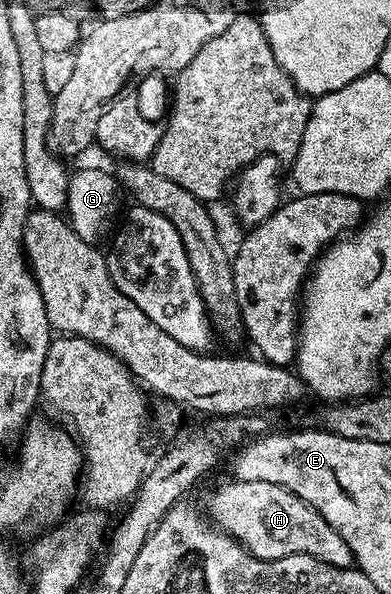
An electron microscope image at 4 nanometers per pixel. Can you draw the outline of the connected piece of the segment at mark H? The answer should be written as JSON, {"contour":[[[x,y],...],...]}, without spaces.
{"contour":[[[229,479],[209,497],[207,516],[218,529],[233,537],[251,555],[260,561],[274,561],[290,555],[306,553],[328,565],[348,569],[354,564],[353,552],[347,543],[303,499],[291,491],[266,481],[239,481]]]}

